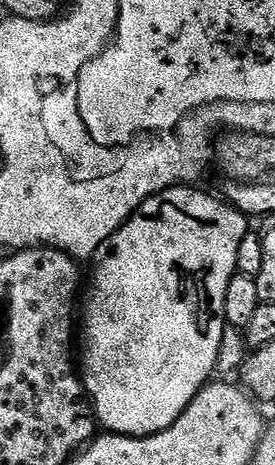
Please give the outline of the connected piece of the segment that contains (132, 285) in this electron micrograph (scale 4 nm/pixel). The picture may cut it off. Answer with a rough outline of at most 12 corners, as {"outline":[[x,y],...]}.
{"outline":[[196,185],[93,253],[79,373],[158,434],[214,377],[251,222]]}

